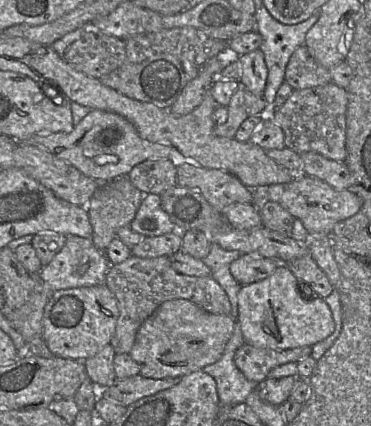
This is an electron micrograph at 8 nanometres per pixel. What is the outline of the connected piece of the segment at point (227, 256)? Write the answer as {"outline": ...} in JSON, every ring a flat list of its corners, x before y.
{"outline":[[211,243,209,254,203,259,210,268,211,277,217,281,226,292,231,304,230,315,236,319,238,312,238,293,241,284,230,272,231,263,241,255,235,250,227,250,216,243]]}

